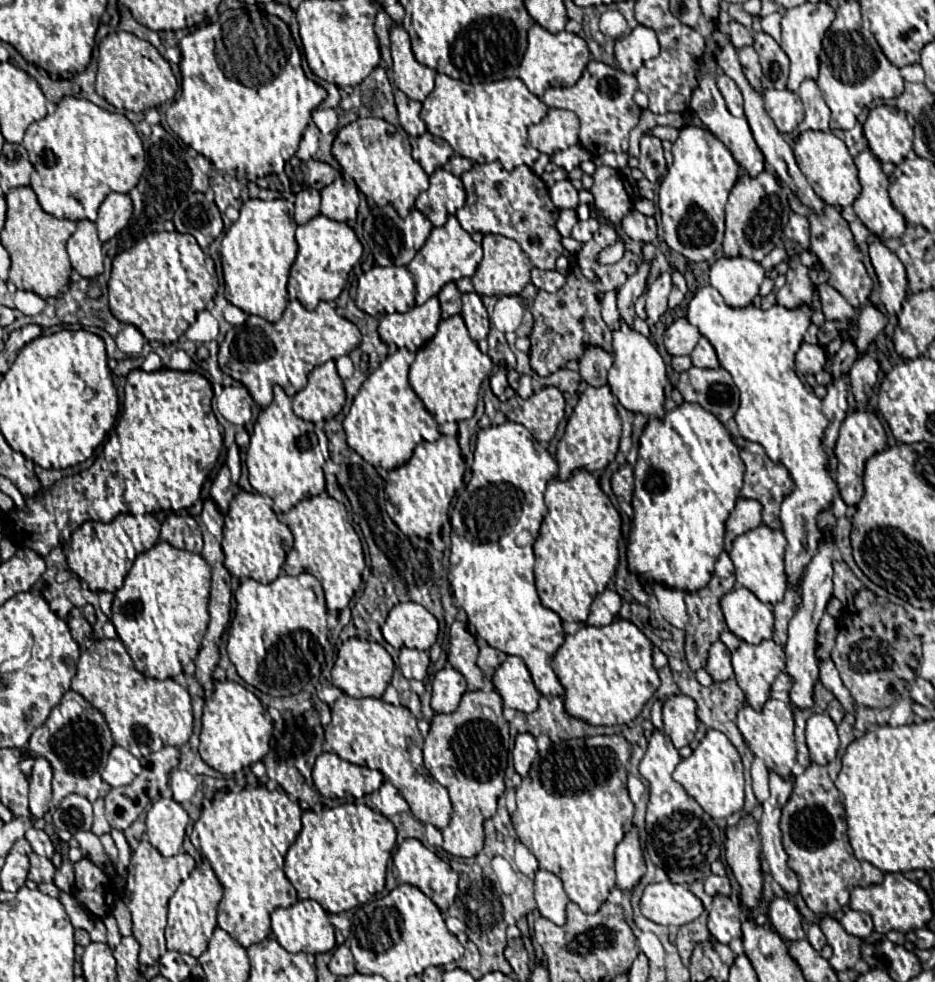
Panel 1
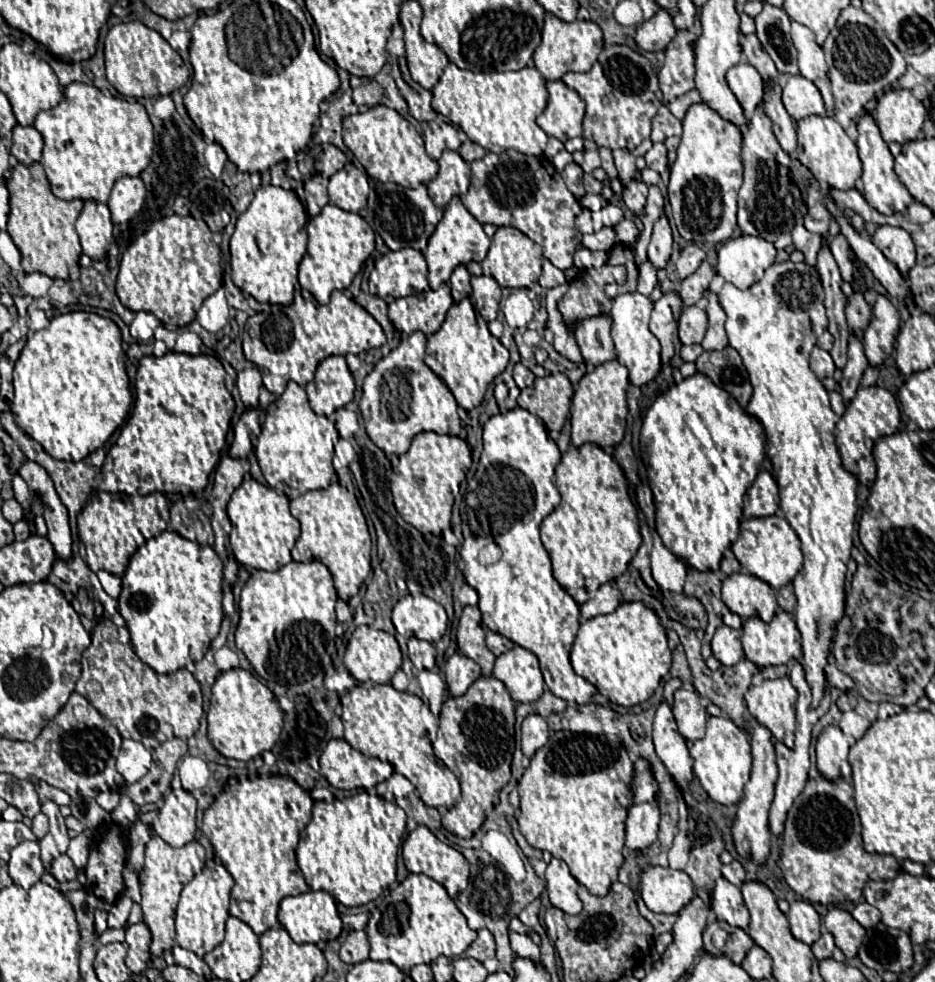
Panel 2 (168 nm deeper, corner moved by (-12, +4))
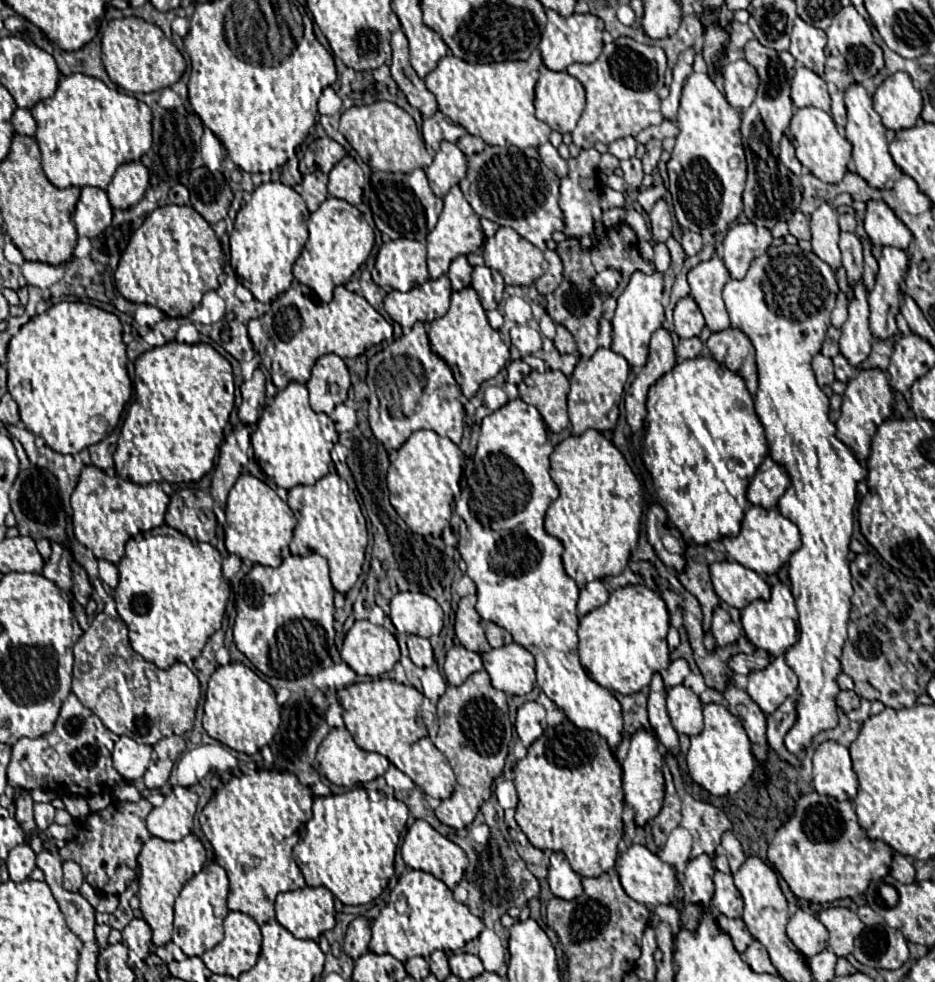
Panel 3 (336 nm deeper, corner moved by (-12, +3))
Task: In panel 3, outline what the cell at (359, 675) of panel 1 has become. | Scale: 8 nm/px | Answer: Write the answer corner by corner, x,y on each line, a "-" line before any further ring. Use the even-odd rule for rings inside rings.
368,620
354,622
344,638
340,654
358,676
382,676
400,660
400,648
394,634

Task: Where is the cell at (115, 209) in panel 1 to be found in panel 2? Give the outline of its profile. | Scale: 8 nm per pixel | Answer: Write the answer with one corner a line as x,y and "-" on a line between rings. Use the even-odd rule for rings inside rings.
120,177
112,187
108,207
114,223
130,221
144,205
146,187
140,177

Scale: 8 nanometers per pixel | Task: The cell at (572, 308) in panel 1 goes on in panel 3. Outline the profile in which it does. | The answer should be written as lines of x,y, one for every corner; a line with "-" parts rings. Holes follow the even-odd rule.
606,269
594,278
592,286
600,292
600,296
608,298
608,296
612,296
612,292
616,290
616,286
618,286
620,279
621,275
619,272
613,269

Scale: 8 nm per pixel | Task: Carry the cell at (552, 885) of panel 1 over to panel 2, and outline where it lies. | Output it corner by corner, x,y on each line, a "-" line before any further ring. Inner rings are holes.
554,859
548,863
546,869
546,881
548,881
548,893
554,907
562,909
564,913
576,915
582,909
582,901
576,895
578,881
568,871
568,865
562,859

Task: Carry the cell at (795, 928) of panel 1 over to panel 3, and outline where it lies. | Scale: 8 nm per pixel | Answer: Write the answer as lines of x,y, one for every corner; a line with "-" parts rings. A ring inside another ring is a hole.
798,910
788,920
786,934
806,958
822,952
826,948
826,940
828,940
828,930
824,928
824,924
816,916
812,916
810,912
804,912
804,910

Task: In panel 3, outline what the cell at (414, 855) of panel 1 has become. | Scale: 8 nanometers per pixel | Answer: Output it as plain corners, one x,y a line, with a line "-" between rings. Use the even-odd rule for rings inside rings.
416,820
402,842
402,858
406,862
406,866
414,868
414,870
422,870
422,872
430,872
432,876
436,876
438,880
442,880
450,890
454,890
454,886
462,880
464,870
468,866
468,856
464,854
464,850
460,846
456,846
454,842
450,842
448,838
440,836
428,822
424,820

